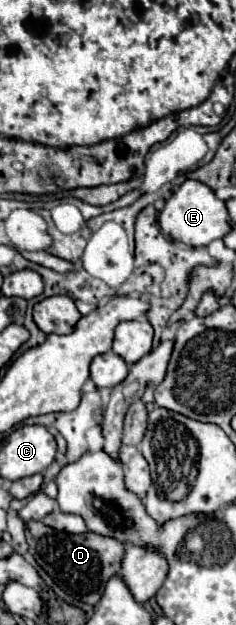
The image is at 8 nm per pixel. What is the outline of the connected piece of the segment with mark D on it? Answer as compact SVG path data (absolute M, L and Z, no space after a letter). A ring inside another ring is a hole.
M42 521L26 523L26 539L30 545L30 553L48 571L48 575L74 599L96 605L104 593L104 587L112 575L118 573L118 565L122 563L124 545L122 541L114 541L114 537L102 537L98 533L70 535L64 531L50 529Z

